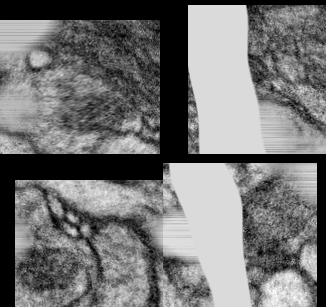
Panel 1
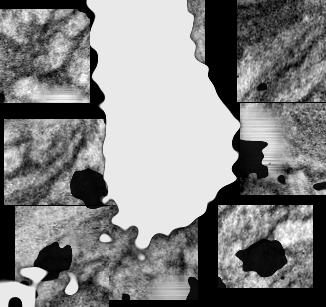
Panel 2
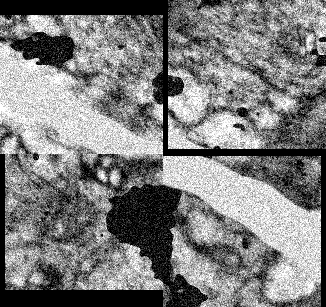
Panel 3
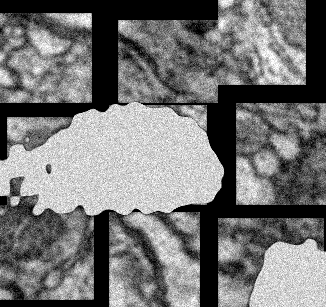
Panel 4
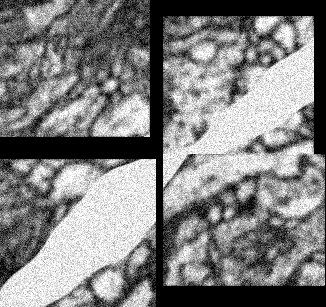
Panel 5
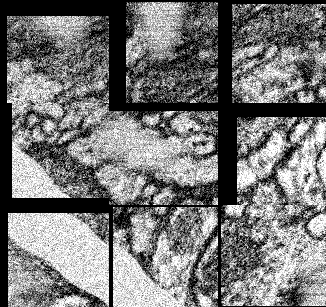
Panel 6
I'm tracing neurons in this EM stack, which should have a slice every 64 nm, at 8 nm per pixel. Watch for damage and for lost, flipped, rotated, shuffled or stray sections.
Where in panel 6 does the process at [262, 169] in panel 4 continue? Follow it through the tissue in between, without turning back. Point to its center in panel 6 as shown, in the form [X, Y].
[106, 174]

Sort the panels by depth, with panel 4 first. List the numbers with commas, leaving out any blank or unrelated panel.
4, 3, 5, 1, 6, 2

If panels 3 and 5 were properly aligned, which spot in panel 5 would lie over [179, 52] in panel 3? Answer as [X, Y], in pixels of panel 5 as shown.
[111, 85]

